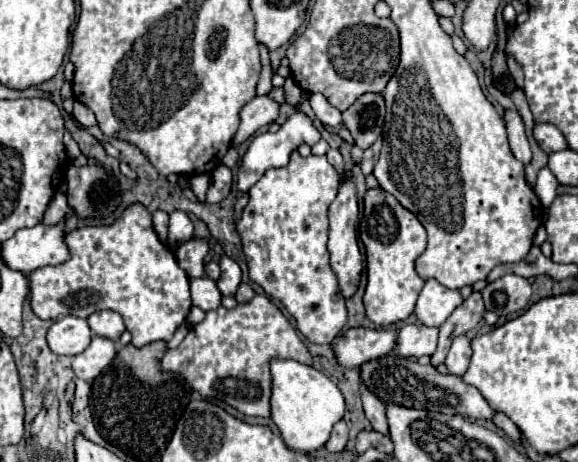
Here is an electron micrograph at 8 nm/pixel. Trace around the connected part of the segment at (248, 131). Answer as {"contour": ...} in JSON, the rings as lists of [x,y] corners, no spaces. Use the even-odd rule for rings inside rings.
{"contour":[[[254,97],[250,103],[246,103],[240,111],[240,127],[238,133],[232,139],[232,145],[238,147],[246,139],[250,139],[256,131],[262,127],[274,123],[278,119],[278,103],[270,97]]]}

